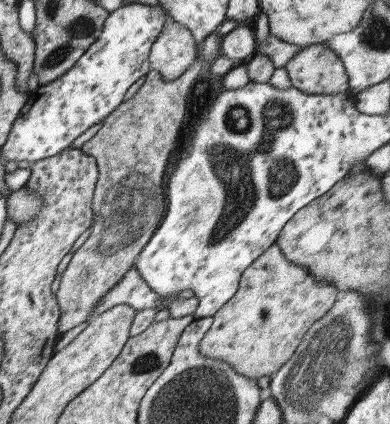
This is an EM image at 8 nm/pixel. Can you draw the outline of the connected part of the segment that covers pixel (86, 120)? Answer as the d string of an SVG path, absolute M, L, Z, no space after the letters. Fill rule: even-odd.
M128 3L109 12L104 22L100 36L85 50L85 53L76 61L76 64L67 70L59 79L39 87L30 92L20 115L16 117L7 141L1 147L2 158L5 162L22 162L26 160L34 163L43 158L68 149L72 142L86 132L88 128L103 122L103 120L124 100L126 91L151 69L149 52L158 34L164 30L164 24L171 18L161 5L148 3Z

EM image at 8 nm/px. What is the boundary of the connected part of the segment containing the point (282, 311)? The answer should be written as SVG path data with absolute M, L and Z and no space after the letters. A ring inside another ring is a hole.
M272 244L244 272L234 297L212 317L211 328L204 333L198 351L201 356L232 365L238 374L257 379L278 372L293 358L308 330L334 307L338 290L330 282L316 280L308 268L290 262L280 246Z

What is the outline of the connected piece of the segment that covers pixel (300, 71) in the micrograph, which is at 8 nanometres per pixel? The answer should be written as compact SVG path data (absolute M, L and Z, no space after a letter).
M316 43L302 47L302 50L286 62L284 68L288 71L291 86L306 94L343 94L350 92L347 70L340 57L330 50L326 44Z

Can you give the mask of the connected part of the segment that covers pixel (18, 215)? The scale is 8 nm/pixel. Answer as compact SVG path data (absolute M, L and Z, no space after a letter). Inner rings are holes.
M28 186L20 190L12 191L7 201L7 217L16 223L16 228L28 221L32 221L40 207L42 207L42 198L36 196Z

